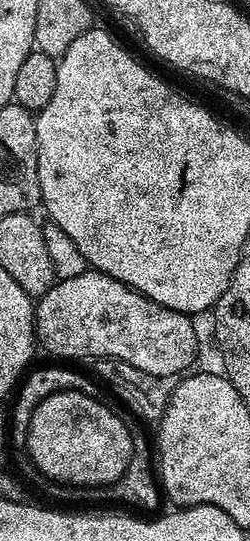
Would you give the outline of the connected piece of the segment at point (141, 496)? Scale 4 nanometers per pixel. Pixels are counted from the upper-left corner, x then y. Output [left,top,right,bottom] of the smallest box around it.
[20,411,162,512]

